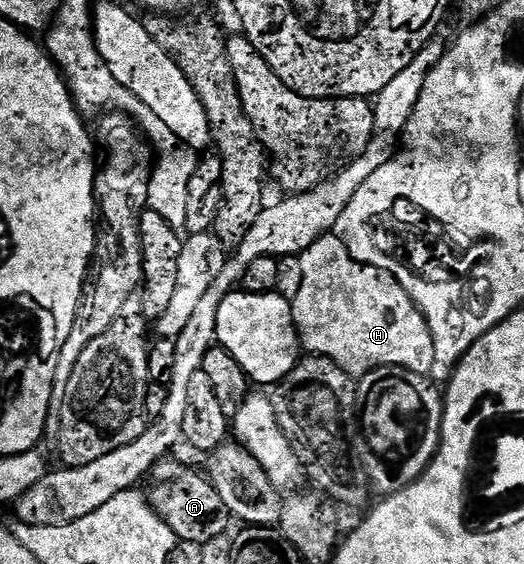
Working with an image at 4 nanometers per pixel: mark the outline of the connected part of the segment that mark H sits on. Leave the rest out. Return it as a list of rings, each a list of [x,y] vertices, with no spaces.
[[[335,234],[324,235],[299,257],[303,265],[303,286],[299,297],[291,300],[297,337],[309,355],[321,355],[335,361],[348,375],[360,377],[380,367],[402,367],[411,373],[428,376],[435,362],[435,343],[426,312],[407,295],[396,277],[375,265],[361,264],[351,257],[347,245]]]

